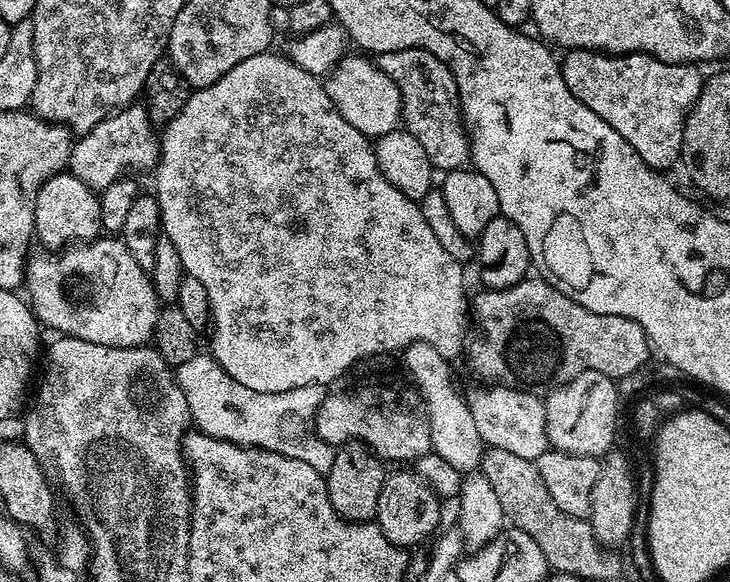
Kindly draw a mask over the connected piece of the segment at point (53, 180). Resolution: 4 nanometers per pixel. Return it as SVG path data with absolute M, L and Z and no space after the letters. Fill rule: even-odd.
M65 170L57 176L51 176L38 190L38 198L34 206L34 233L41 245L52 250L59 250L69 244L83 244L97 239L101 235L100 198L93 189L86 186L71 172Z

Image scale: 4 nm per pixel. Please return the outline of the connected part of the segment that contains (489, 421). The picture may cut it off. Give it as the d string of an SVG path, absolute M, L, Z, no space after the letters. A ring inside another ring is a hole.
M480 386L473 396L467 397L470 414L474 414L474 422L478 425L478 434L482 434L488 448L510 450L510 454L518 454L518 458L536 460L550 445L546 434L546 410L544 400L535 391L515 386Z

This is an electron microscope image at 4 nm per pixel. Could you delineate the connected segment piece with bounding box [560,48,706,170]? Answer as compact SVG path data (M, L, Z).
M586 48L565 51L560 69L570 94L590 106L602 122L614 126L651 168L668 170L681 159L684 120L704 88L705 77L695 64L662 62L645 52L605 54Z

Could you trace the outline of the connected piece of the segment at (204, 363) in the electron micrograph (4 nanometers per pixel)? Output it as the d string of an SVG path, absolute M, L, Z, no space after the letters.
M197 354L190 362L175 365L174 375L186 398L191 421L206 435L243 444L246 448L265 448L286 454L286 458L298 458L298 462L306 462L325 474L334 466L336 448L316 434L316 412L326 395L321 385L262 394L242 386L242 382L234 382L210 354Z

